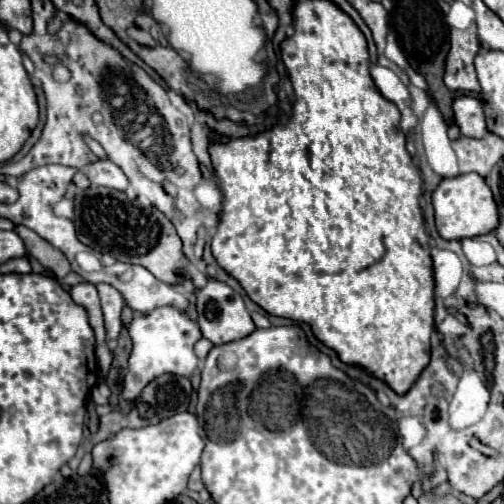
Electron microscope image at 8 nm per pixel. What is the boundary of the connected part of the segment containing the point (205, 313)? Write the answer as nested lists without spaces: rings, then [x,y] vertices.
[[[209,279],[205,287],[197,289],[197,293],[195,293],[195,309],[197,309],[199,329],[201,329],[203,337],[209,339],[213,345],[223,345],[223,343],[229,343],[229,341],[243,339],[245,335],[249,335],[255,329],[255,325],[251,321],[251,315],[245,309],[245,303],[243,303],[241,295],[237,295],[223,281]]]

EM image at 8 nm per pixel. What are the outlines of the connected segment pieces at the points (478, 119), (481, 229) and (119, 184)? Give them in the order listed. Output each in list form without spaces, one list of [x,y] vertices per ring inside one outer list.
[[[459,97],[453,101],[455,123],[461,129],[461,135],[481,139],[487,133],[487,121],[483,113],[483,103],[475,97]]]
[[[477,173],[457,175],[451,179],[443,179],[433,193],[433,209],[435,209],[435,223],[439,235],[443,239],[467,239],[477,237],[483,233],[491,233],[499,225],[499,211],[493,199],[493,193],[487,181]]]
[[[97,159],[93,163],[89,163],[89,167],[95,171],[89,181],[93,185],[103,185],[103,187],[113,187],[113,189],[125,189],[127,187],[127,177],[123,175],[123,171],[111,163],[109,159]]]

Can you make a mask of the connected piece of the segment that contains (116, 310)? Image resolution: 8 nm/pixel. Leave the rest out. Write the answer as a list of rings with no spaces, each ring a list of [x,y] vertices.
[[[105,283],[97,285],[97,289],[99,289],[99,297],[101,297],[101,307],[103,307],[107,339],[115,339],[115,333],[121,333],[121,309],[123,309],[121,295]]]

